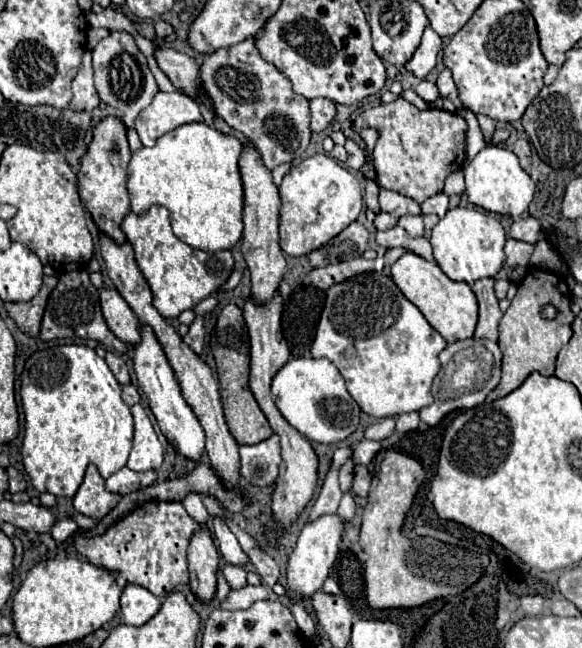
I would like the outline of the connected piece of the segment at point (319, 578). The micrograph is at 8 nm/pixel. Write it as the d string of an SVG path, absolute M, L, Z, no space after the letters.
M323 514L315 520L311 520L299 534L297 546L293 554L289 556L289 566L287 566L287 580L289 588L295 590L299 596L309 598L313 592L321 590L325 578L329 576L337 554L339 554L339 544L345 536L345 520L339 514Z

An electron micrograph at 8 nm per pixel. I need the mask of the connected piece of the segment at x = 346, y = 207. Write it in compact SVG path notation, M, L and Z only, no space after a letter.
M325 154L309 156L301 164L291 168L291 172L285 174L283 184L279 186L279 196L281 196L279 244L281 250L289 256L307 256L309 252L325 246L343 228L357 220L363 206L359 180L349 170L339 166L337 160Z

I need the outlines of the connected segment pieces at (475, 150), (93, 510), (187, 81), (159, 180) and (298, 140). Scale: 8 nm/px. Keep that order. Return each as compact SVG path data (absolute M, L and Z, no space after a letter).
M463 107L459 111L459 115L465 118L467 124L469 124L469 130L467 130L467 162L469 162L469 160L473 160L485 148L485 140L483 140L483 134L479 130L477 116L469 108Z
M89 464L87 472L85 472L85 480L73 498L75 510L83 516L101 520L103 516L107 516L113 510L113 506L119 500L121 500L119 494L105 490L105 480L97 472L97 468L93 464Z
M159 46L155 48L155 60L165 76L175 88L181 88L189 96L201 96L199 92L199 64L187 54L181 54L173 48Z
M203 122L183 124L163 134L155 146L131 154L127 166L131 210L143 214L149 206L161 204L169 210L173 232L181 242L205 252L233 248L243 234L241 150L235 136L221 134Z
M253 38L205 56L201 92L219 118L253 142L267 170L275 170L283 162L297 162L309 146L309 100L295 94L291 82L275 66L261 60Z

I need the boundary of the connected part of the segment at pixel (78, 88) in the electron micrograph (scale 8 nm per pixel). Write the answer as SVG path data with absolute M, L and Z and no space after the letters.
M87 50L81 62L81 68L73 80L73 98L71 108L73 110L93 110L99 106L99 94L93 86L93 68L91 68L91 52Z

